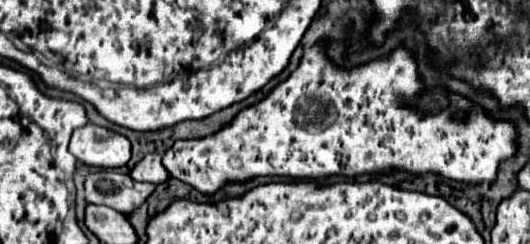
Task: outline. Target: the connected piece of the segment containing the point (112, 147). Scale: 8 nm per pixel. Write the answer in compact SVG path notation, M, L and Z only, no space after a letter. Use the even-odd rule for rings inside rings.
M87 124L73 132L69 152L83 164L99 168L119 168L131 158L131 144L125 136L107 128Z

